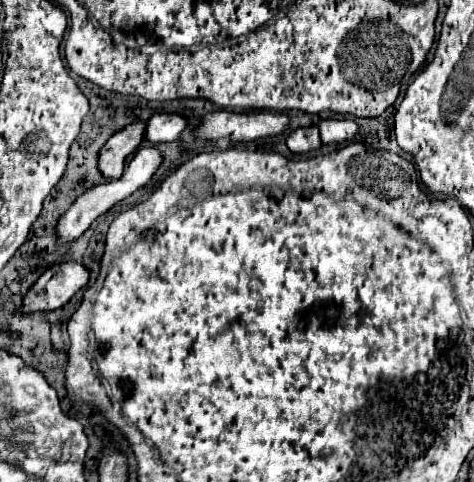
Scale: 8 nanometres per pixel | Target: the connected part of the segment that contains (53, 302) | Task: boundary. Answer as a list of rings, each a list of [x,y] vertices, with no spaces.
[[[62,262],[50,266],[38,282],[28,290],[24,298],[24,310],[54,310],[68,300],[88,284],[90,280],[90,270],[82,262]]]

